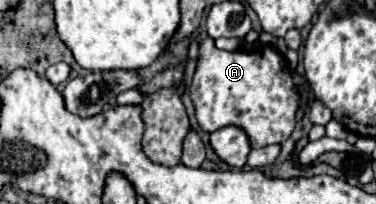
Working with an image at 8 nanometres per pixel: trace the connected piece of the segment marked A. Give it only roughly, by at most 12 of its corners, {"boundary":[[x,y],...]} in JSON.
{"boundary":[[206,38],[190,94],[204,132],[284,142],[298,96],[274,46]]}

